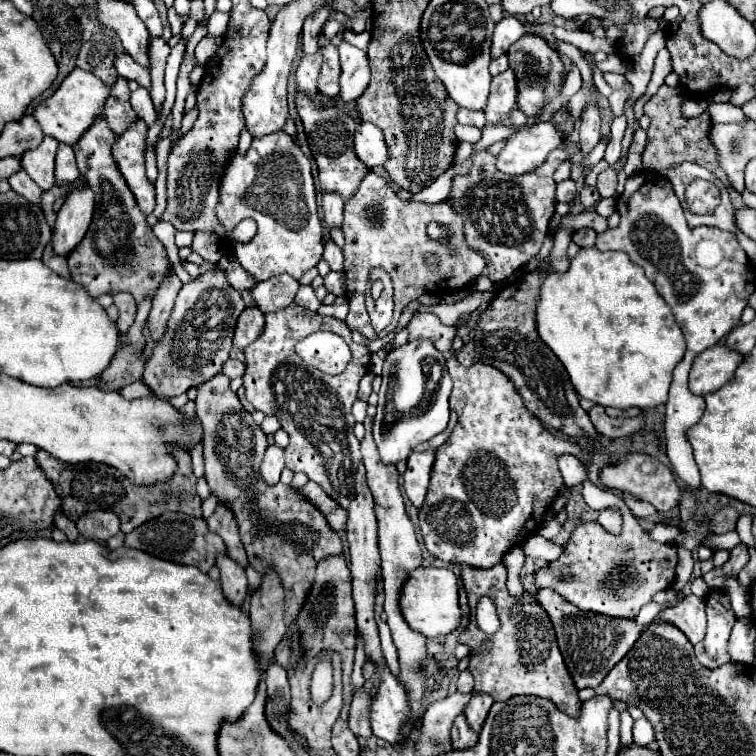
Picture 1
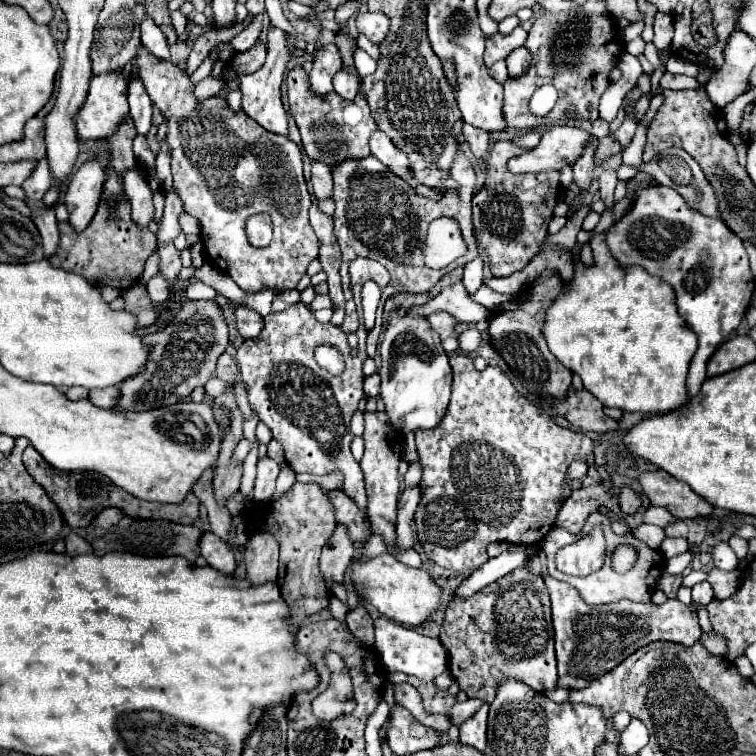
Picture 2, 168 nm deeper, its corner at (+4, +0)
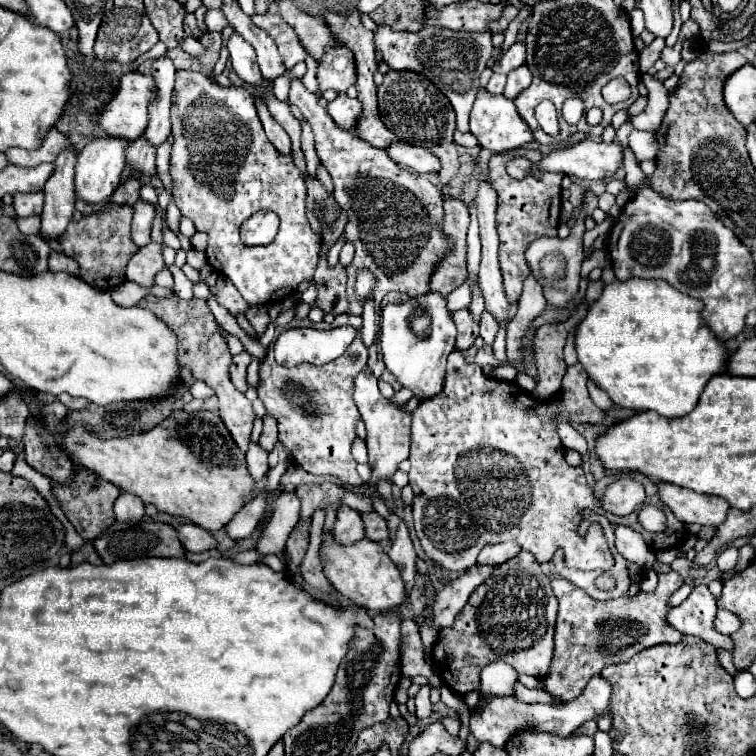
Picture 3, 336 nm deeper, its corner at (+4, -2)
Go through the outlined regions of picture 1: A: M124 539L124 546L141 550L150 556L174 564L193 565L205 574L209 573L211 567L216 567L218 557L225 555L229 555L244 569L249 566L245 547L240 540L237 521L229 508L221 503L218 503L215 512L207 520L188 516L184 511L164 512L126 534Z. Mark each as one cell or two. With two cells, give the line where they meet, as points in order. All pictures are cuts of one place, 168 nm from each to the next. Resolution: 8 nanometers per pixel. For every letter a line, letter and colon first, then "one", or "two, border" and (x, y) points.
A: two, border (206, 520), (206, 526), (222, 540), (228, 554)

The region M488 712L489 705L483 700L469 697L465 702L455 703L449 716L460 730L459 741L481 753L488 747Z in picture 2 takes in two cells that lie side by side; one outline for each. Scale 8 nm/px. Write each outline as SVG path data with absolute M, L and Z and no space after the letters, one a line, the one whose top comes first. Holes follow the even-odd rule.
M471 697L465 702L455 703L455 705L452 706L449 716L452 724L456 726L463 724L463 722L469 720L471 716L474 716L483 704L483 700L472 699Z
M484 703L474 716L458 726L460 730L459 741L476 748L481 753L485 753L485 749L488 747L488 712L489 705Z

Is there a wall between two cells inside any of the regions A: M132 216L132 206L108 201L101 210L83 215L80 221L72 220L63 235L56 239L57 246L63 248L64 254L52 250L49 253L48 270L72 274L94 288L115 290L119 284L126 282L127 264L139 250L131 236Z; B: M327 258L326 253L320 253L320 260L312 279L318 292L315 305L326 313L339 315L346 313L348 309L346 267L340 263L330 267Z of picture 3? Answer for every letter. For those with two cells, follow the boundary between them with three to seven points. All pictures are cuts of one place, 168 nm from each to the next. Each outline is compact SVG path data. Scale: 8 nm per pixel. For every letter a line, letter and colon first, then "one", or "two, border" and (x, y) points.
A: two, border (64, 253), (78, 266), (78, 276)
B: one

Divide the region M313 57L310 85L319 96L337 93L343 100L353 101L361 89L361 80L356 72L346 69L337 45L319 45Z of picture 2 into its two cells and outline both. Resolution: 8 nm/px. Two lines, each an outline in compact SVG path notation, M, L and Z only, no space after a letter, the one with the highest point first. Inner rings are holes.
M335 43L319 45L312 57L313 69L309 74L310 85L319 96L334 92L332 80L345 66L337 45Z
M344 66L333 78L332 86L341 99L353 101L361 89L361 80L356 72L352 73Z

